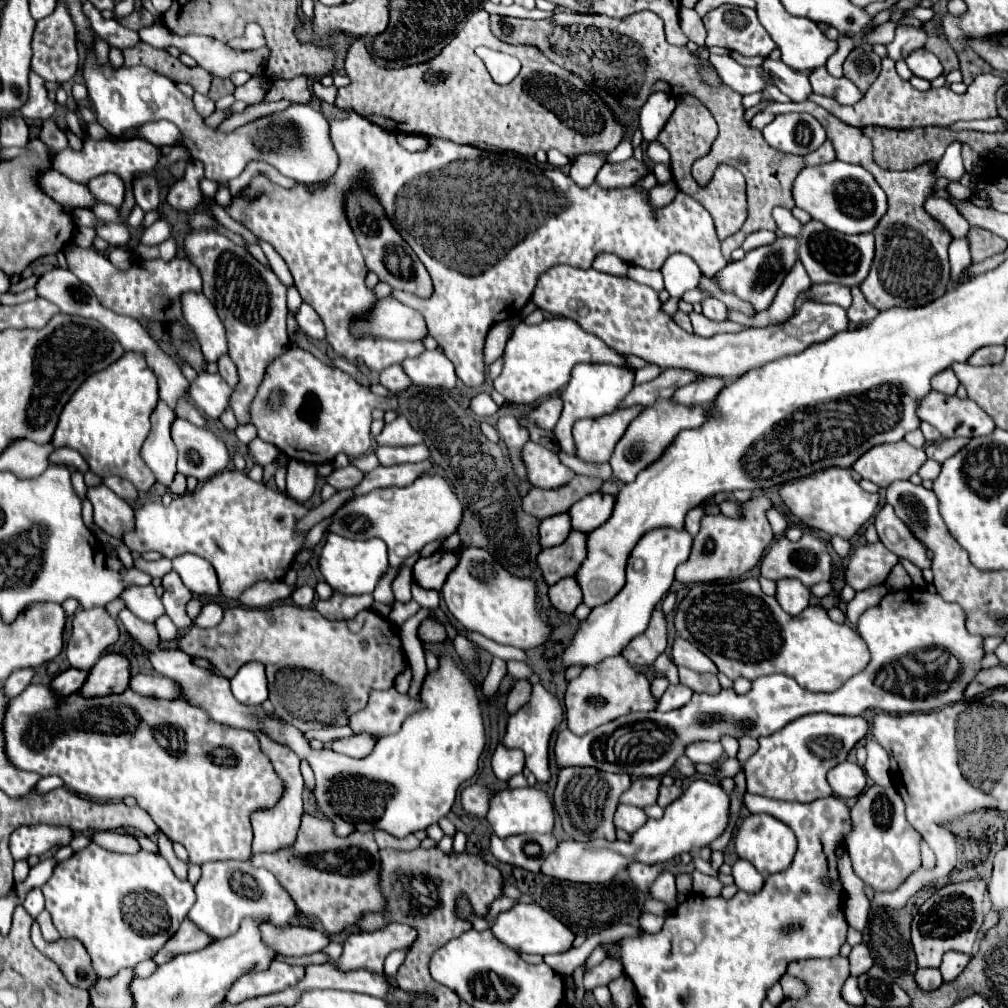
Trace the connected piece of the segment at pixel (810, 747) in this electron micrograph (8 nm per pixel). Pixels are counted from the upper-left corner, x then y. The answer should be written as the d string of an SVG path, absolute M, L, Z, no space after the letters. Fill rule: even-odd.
M821 714L793 720L793 724L787 724L781 732L761 740L759 750L745 762L747 792L785 802L813 802L831 796L833 792L825 780L827 772L847 758L849 750L867 734L867 730L869 724L861 716ZM789 758L793 758L793 768L789 768Z

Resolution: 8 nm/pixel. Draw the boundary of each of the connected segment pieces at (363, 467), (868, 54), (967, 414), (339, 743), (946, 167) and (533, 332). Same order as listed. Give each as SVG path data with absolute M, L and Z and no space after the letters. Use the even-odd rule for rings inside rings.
M365 454L365 456L359 456L359 458L351 458L349 464L355 466L357 470L361 470L363 474L367 474L367 472L371 472L371 470L375 470L379 466L375 454Z
M853 48L843 62L843 74L863 92L881 72L881 58L869 48Z
M931 390L917 406L917 418L937 428L943 438L975 438L995 430L993 420L973 400Z
M357 734L351 738L341 738L331 742L331 750L339 754L347 754L351 758L365 758L373 750L375 742L371 740L369 734Z
M951 142L945 150L945 156L937 164L937 176L947 176L951 180L959 180L965 174L963 162L961 162L961 142Z
M549 318L541 324L527 326L519 322L503 352L503 370L495 380L495 390L501 392L511 404L533 404L543 396L551 396L567 386L571 368L579 362L611 362L625 366L625 360L611 348L605 348L601 340L581 332L569 318Z

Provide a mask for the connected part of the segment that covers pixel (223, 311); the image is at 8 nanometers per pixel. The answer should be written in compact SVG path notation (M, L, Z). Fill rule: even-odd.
M219 232L189 234L185 238L185 252L187 258L197 264L203 276L203 294L211 298L227 330L229 356L235 362L241 378L239 386L233 390L231 408L239 424L249 424L249 406L263 382L267 366L283 354L283 340L285 350L291 346L285 330L287 288L279 282L269 266L259 264L245 248L233 244Z

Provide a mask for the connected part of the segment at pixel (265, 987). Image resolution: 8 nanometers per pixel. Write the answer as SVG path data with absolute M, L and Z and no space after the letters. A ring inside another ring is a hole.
M275 960L269 970L265 972L249 972L249 976L241 976L237 984L227 992L227 1002L229 1004L239 1004L249 998L281 992L285 988L295 986L301 982L305 976L305 966L291 966L287 962Z

